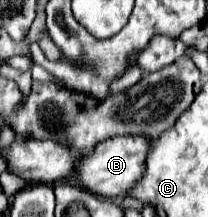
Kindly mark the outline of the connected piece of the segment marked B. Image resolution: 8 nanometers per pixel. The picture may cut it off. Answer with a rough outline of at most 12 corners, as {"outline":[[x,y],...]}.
{"outline":[[112,137],[80,157],[78,185],[124,195],[142,177],[150,141]]}

